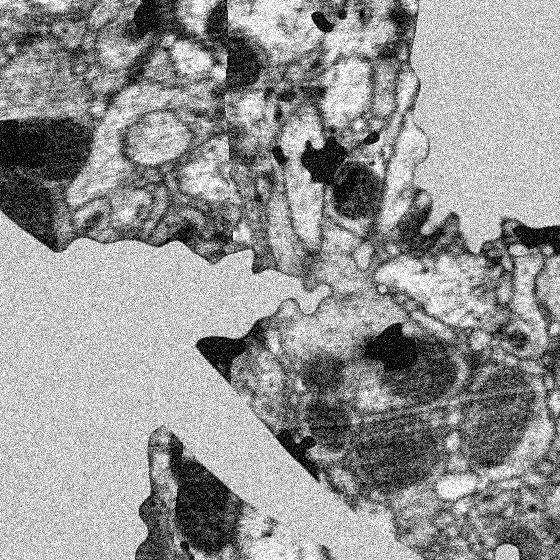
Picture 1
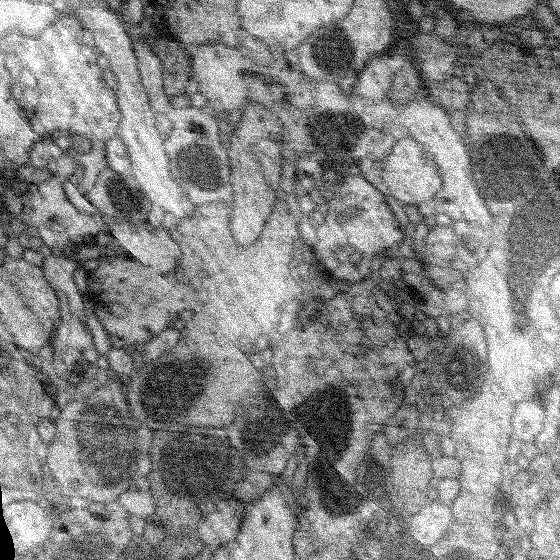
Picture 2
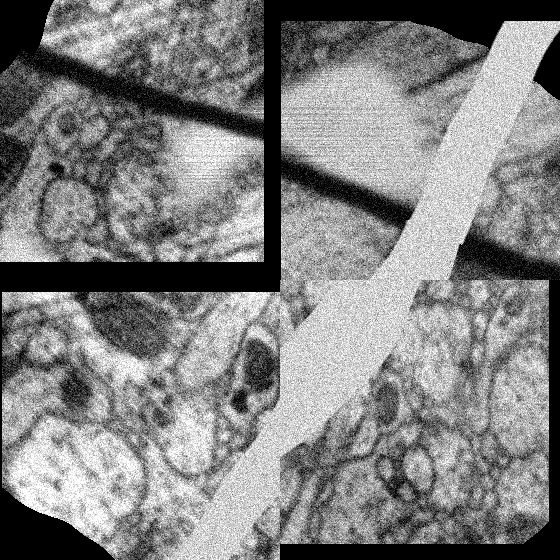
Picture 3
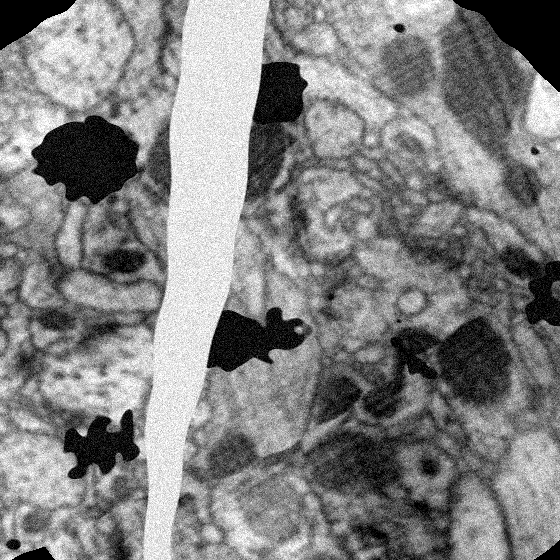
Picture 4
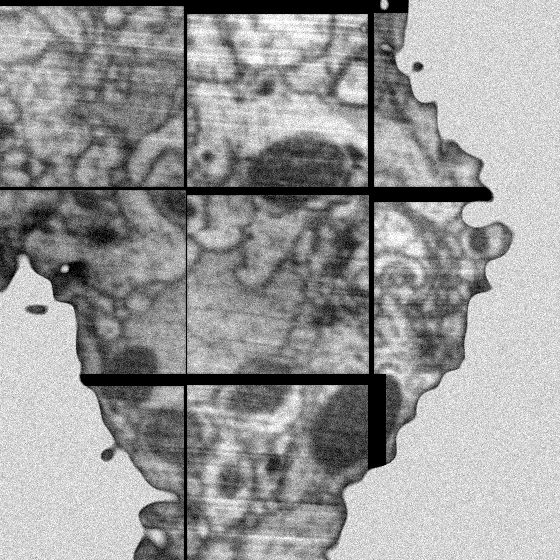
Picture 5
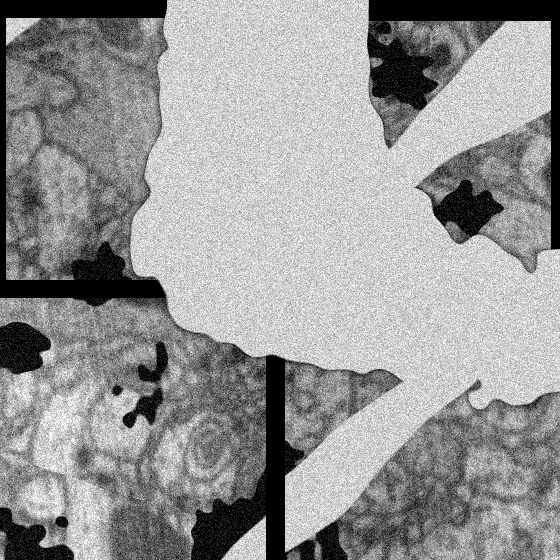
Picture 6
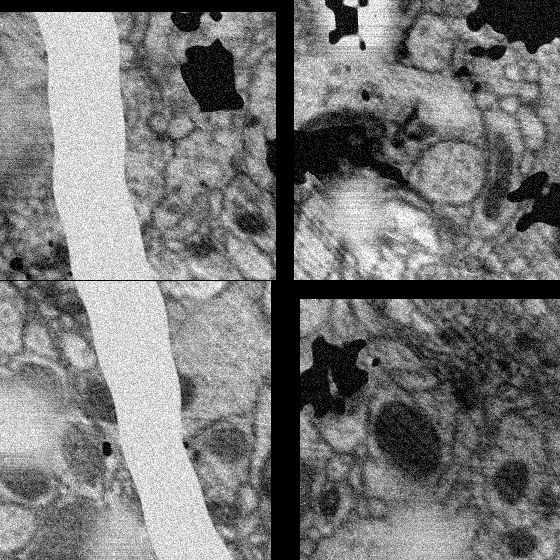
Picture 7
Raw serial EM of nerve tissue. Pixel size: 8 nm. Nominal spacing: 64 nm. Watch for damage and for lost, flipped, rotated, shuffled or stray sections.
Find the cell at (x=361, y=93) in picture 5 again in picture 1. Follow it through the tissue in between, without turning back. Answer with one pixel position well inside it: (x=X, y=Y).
(x=191, y=61)

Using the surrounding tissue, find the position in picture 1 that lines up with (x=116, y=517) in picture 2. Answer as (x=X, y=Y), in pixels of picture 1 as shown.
(x=478, y=499)

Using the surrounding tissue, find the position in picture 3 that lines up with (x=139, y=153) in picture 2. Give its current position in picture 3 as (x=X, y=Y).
(x=349, y=428)

